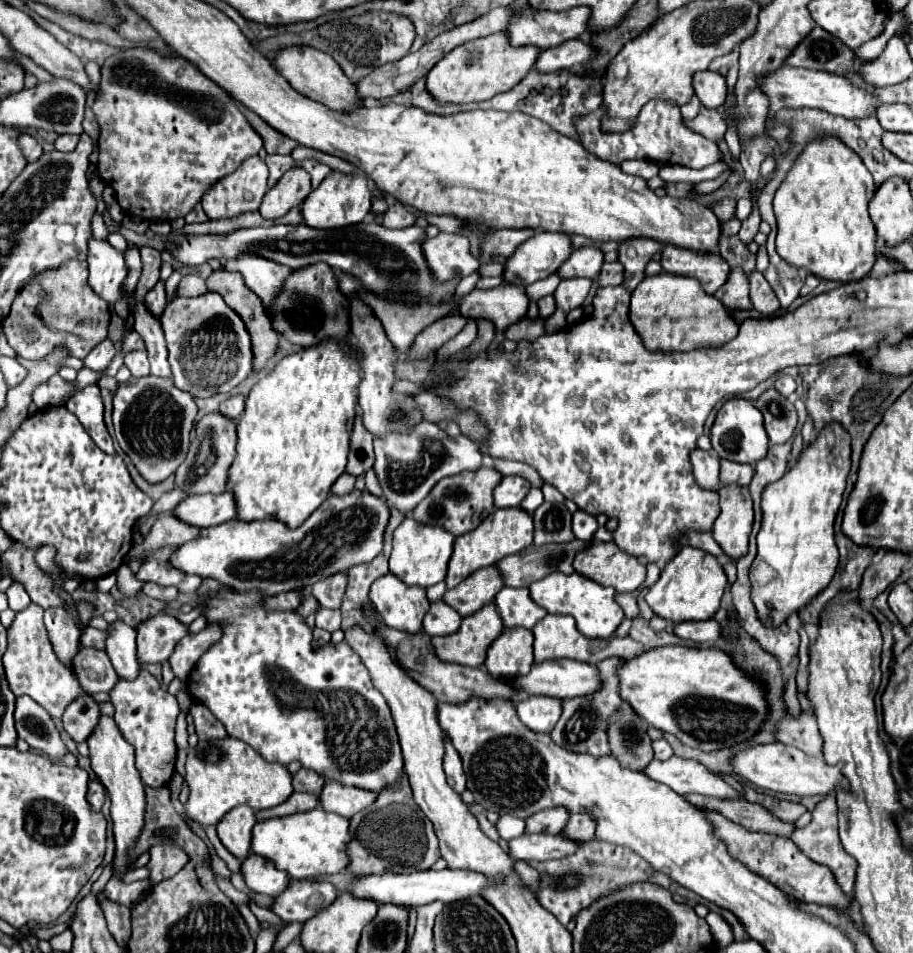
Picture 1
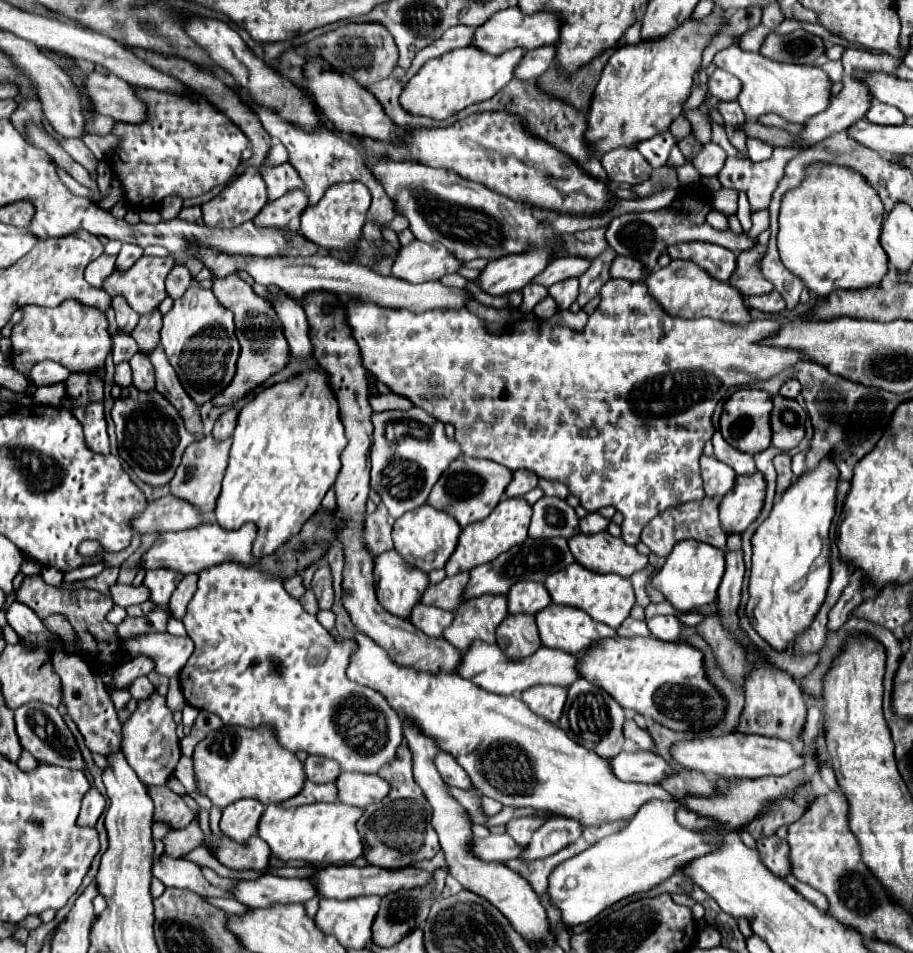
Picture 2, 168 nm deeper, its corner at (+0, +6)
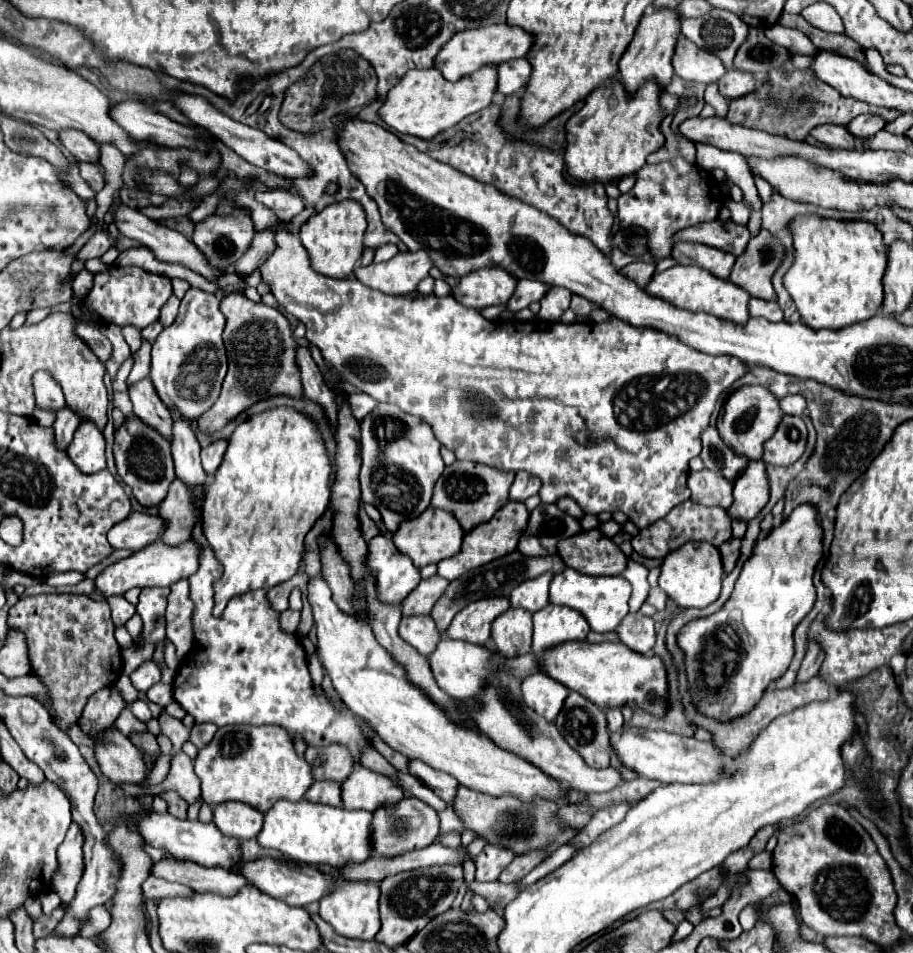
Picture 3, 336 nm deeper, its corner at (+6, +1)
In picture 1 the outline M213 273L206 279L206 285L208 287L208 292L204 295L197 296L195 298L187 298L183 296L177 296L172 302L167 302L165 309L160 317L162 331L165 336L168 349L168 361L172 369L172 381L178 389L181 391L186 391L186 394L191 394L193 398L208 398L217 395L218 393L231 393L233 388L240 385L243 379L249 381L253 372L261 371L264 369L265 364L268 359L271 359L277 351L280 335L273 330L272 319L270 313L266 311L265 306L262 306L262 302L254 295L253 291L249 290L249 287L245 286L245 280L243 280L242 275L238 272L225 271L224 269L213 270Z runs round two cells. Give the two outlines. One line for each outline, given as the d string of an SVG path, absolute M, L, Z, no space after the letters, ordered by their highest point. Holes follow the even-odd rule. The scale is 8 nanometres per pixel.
M224 269L213 270L213 273L206 279L208 292L214 292L221 295L225 303L236 311L237 316L244 321L245 327L251 336L251 344L253 351L253 372L264 369L268 359L271 359L277 351L280 335L273 330L272 319L270 313L266 311L262 302L254 295L249 287L245 286L245 280L238 272L225 271Z
M206 292L195 298L177 296L174 301L167 302L160 322L167 343L172 381L181 391L193 398L208 398L218 393L231 393L243 379L251 379L251 336L244 321L221 295Z

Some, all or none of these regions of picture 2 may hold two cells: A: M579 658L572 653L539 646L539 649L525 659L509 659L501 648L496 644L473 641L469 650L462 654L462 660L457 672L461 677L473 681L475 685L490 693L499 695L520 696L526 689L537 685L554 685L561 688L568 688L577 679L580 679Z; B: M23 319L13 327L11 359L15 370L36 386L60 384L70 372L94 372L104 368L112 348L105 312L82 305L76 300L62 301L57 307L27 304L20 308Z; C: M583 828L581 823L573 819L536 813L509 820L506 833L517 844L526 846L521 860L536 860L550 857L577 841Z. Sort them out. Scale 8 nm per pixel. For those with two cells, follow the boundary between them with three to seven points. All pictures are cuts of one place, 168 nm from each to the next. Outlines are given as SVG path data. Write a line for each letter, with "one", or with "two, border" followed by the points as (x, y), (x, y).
A: one
B: two, border (69, 372), (62, 364), (54, 360), (42, 359), (30, 369), (29, 378)
C: two, border (549, 816), (531, 834), (527, 846)

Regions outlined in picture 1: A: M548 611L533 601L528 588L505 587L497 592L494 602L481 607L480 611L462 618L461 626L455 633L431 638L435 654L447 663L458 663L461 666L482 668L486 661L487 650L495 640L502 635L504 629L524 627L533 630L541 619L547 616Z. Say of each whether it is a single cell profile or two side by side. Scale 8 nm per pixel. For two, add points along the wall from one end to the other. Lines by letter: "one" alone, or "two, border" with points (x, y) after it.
A: two, border (494, 601), (502, 623), (506, 627)

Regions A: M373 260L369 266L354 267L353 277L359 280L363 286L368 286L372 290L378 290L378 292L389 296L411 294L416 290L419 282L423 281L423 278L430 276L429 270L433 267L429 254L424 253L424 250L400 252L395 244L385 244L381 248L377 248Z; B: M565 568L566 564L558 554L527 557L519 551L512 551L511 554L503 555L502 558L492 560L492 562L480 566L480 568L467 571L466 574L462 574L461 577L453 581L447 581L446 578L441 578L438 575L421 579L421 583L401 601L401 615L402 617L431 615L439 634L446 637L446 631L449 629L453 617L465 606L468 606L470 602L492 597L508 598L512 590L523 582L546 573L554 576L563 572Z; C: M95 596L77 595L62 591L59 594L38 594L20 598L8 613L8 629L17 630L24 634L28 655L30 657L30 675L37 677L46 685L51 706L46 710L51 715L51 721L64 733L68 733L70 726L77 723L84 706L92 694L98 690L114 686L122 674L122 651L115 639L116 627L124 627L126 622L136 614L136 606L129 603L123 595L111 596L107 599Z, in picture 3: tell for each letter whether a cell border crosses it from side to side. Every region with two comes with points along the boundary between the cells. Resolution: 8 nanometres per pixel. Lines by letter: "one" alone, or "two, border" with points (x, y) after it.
A: two, border (399, 253), (385, 261), (373, 262)
B: two, border (450, 581), (433, 604), (429, 612), (430, 614)
C: two, border (106, 599), (111, 613), (111, 621), (116, 626)

